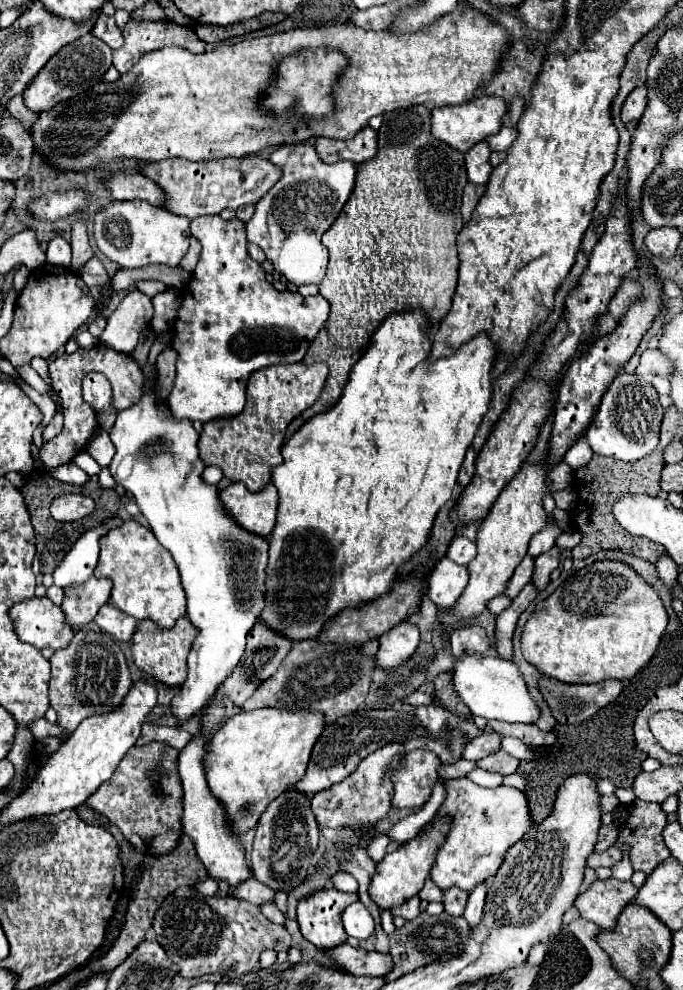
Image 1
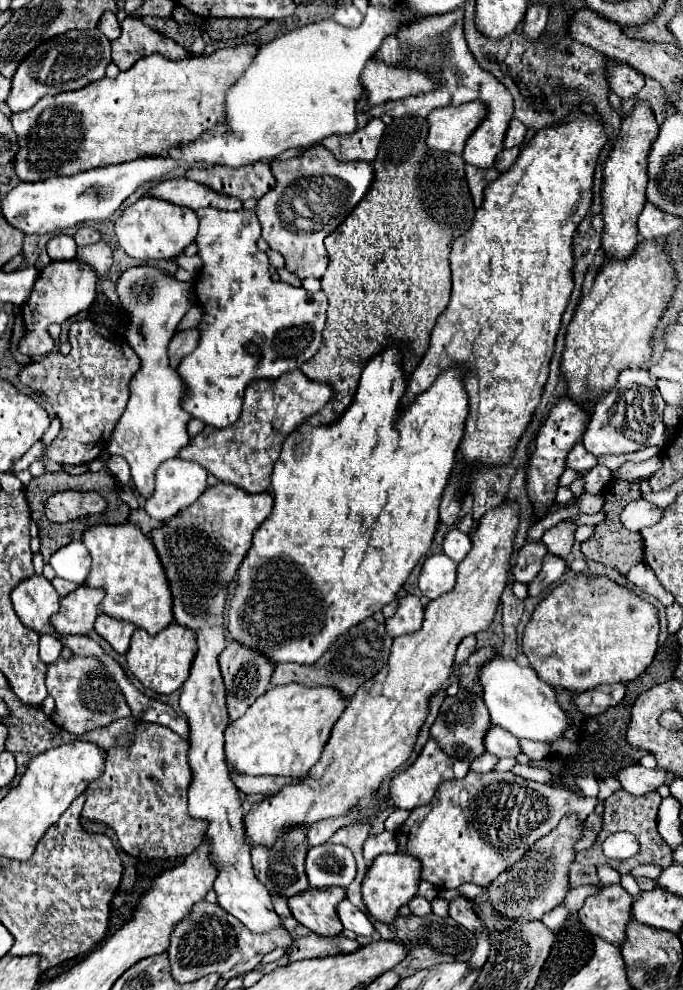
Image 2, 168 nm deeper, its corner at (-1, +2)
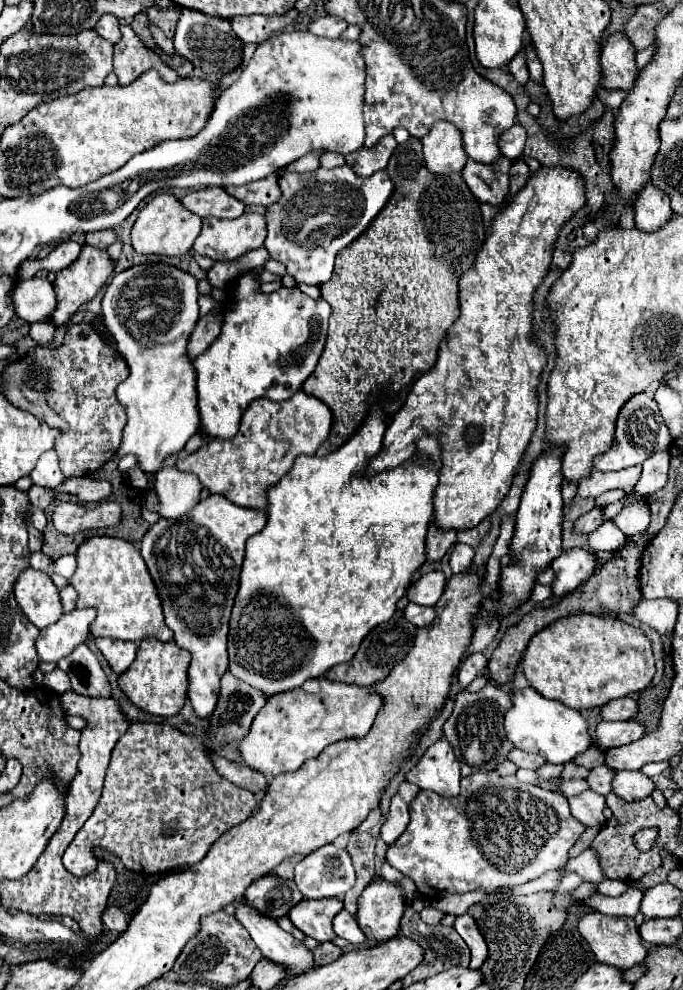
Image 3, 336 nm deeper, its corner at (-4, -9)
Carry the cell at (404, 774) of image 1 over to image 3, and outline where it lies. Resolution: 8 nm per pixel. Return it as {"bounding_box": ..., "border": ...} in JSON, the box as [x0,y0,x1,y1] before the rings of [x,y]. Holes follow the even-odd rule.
{"bounding_box":[407,739,459,797],"border":[[[445,739],[433,743],[419,763],[407,773],[409,783],[443,797],[459,795],[459,779],[459,761]]]}

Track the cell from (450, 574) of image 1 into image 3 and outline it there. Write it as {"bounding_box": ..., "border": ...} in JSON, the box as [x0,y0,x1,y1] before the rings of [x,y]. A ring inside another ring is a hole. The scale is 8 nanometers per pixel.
{"bounding_box":[407,571,447,607],"border":[[[429,571],[413,587],[407,589],[407,597],[409,597],[409,601],[413,601],[417,605],[435,607],[437,601],[441,599],[445,587],[447,587],[445,575],[441,571]]]}

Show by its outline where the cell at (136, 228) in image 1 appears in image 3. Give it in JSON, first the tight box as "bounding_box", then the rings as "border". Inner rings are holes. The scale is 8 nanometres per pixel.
{"bounding_box":[131,195,201,257],"border":[[[155,195],[145,207],[139,209],[137,221],[131,229],[131,245],[139,255],[165,255],[181,257],[193,249],[195,239],[201,233],[201,219],[187,211],[173,195]]]}

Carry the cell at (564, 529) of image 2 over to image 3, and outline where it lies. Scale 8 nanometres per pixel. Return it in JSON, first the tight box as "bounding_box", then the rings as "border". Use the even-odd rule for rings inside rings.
{"bounding_box":[573,507,603,535],"border":[[[595,507],[595,509],[591,509],[591,511],[585,513],[585,515],[581,515],[581,517],[575,521],[573,533],[577,533],[577,535],[589,535],[589,533],[595,531],[601,523],[603,523],[603,519],[601,519],[601,509]]]}

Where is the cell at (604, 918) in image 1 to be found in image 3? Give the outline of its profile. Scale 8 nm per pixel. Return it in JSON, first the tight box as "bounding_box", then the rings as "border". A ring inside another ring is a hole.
{"bounding_box":[579,911,647,971],"border":[[[597,911],[595,913],[587,913],[579,921],[579,933],[585,937],[585,941],[589,943],[591,951],[595,953],[599,963],[613,965],[613,967],[617,967],[621,971],[643,963],[643,959],[647,955],[645,943],[641,939],[639,931],[637,931],[637,925],[635,925],[633,919],[611,917],[611,915],[603,915],[603,913],[597,913]]]}

